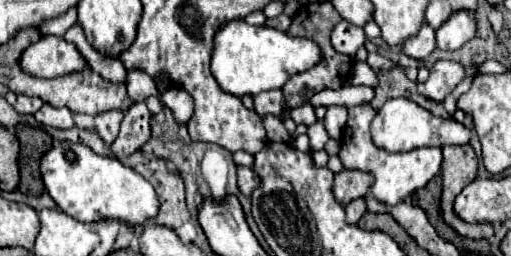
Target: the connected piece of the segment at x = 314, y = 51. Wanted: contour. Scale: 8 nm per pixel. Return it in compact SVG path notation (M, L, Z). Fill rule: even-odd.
M231 20L219 28L213 38L211 72L225 92L235 96L255 96L263 90L281 88L293 74L315 66L319 60L319 46L309 38L291 38L275 28L251 26L245 20Z

